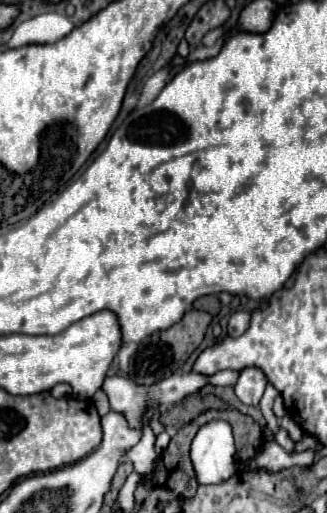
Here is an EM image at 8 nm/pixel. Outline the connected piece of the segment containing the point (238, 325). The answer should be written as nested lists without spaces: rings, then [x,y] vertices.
[[[237,311],[231,315],[229,319],[229,335],[231,337],[239,337],[247,331],[249,327],[249,313],[247,311]]]

